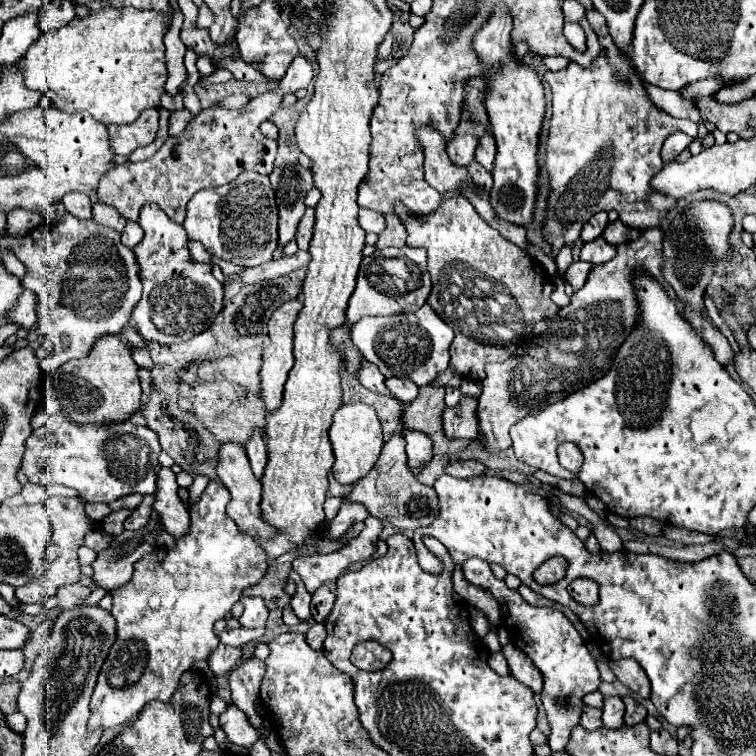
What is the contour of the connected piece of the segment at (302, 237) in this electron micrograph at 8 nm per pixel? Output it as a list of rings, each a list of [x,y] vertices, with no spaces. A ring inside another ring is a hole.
[[[306,209],[300,225],[298,225],[298,233],[296,233],[296,243],[302,251],[308,251],[310,239],[312,239],[312,231],[314,231],[314,209]]]

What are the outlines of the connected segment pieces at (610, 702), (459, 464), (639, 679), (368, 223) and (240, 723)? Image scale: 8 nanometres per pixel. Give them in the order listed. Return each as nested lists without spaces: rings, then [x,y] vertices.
[[[620,697],[604,699],[604,727],[620,729],[624,725],[624,703]]]
[[[452,461],[446,467],[446,473],[448,475],[460,477],[460,479],[468,479],[468,477],[474,477],[474,475],[482,475],[484,471],[486,471],[486,465],[482,465],[480,461]]]
[[[620,659],[610,663],[612,671],[616,673],[616,679],[622,681],[626,687],[630,687],[634,693],[638,693],[642,699],[650,697],[650,681],[644,669],[636,659]]]
[[[360,209],[360,227],[366,233],[382,233],[386,223],[384,223],[384,215],[370,211],[370,209]]]
[[[228,705],[228,709],[220,713],[220,727],[228,741],[246,749],[250,749],[258,739],[258,731],[250,725],[246,713],[242,713],[236,705]]]

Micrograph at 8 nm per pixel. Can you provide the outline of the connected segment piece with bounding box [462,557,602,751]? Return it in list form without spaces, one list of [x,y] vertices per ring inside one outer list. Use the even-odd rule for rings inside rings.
[[[474,557],[468,559],[462,565],[464,577],[468,583],[482,587],[486,591],[490,591],[496,601],[500,603],[500,607],[504,609],[504,625],[510,631],[510,641],[524,651],[534,665],[540,669],[542,677],[544,677],[544,689],[542,689],[542,705],[546,709],[546,719],[550,725],[550,735],[548,735],[548,745],[552,751],[564,751],[568,739],[570,739],[570,731],[574,725],[578,725],[582,711],[584,711],[584,701],[582,697],[586,693],[592,693],[598,689],[600,685],[600,673],[596,667],[594,657],[590,655],[590,651],[584,645],[584,639],[580,637],[580,633],[574,629],[574,625],[568,621],[566,615],[562,615],[556,609],[548,609],[548,607],[530,607],[526,605],[526,601],[518,595],[518,591],[508,589],[506,583],[502,579],[496,579],[494,573],[490,571],[488,563]],[[556,697],[564,697],[568,699],[570,707],[562,709],[558,705],[554,705]]]

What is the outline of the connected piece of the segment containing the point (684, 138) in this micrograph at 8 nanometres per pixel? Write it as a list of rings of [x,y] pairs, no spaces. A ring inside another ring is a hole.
[[[680,131],[672,133],[662,145],[662,161],[664,163],[674,161],[690,143],[692,143],[692,137],[688,137],[686,133],[680,133]]]

